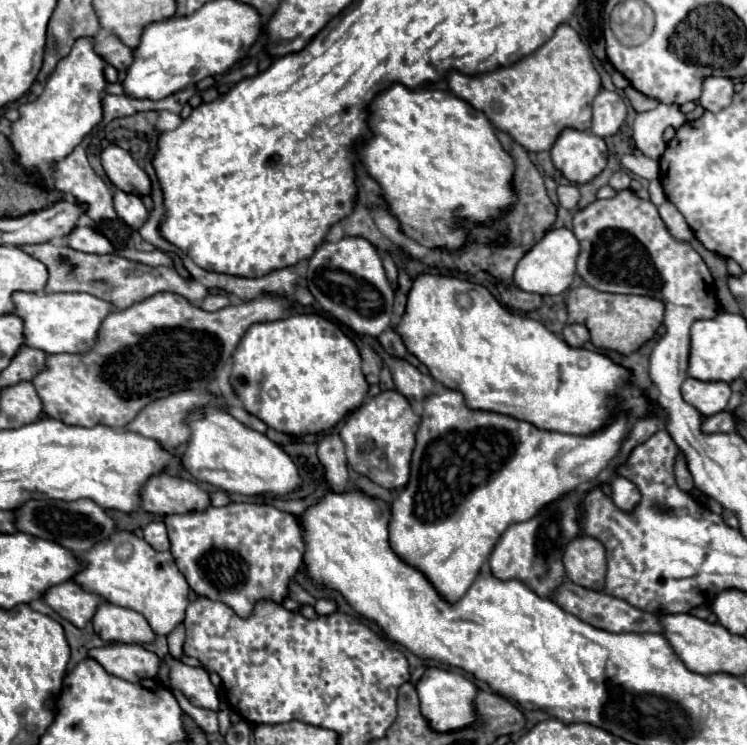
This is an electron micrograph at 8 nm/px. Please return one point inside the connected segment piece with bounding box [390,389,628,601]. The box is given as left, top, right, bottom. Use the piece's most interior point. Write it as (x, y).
(474, 473)

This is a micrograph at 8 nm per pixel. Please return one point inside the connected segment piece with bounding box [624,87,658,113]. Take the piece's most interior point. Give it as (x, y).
(640, 102)

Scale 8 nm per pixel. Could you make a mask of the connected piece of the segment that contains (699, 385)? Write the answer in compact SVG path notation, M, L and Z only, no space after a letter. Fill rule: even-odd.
M688 377L682 385L682 397L704 417L726 409L730 399L730 385L724 381L698 381Z

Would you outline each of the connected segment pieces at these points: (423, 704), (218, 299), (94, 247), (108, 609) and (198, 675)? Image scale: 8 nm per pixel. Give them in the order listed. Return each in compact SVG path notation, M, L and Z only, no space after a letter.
M430 667L424 671L420 681L416 683L416 691L420 697L420 711L430 721L432 729L460 729L460 725L468 725L468 721L476 721L476 713L472 713L472 697L476 697L476 685L454 671Z
M210 293L206 299L202 299L198 305L202 309L208 309L208 311L216 311L216 309L222 309L222 307L228 307L232 303L232 299L228 295L222 295L222 293Z
M76 227L70 237L70 247L84 253L96 253L96 255L112 255L116 251L116 245L100 231L94 231L90 227Z
M106 601L98 605L92 623L94 623L94 631L104 641L120 641L120 643L154 641L154 631L138 611L124 609Z
M166 653L164 661L168 665L168 685L172 689L182 691L184 697L196 707L218 711L216 687L202 667L190 667L180 659L174 659L170 653Z

